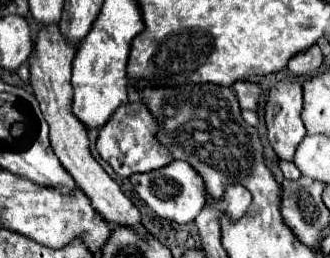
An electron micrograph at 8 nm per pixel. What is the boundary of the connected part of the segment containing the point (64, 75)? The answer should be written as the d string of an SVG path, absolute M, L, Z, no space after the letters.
M49 24L43 26L37 32L37 40L33 44L33 54L29 56L29 84L33 88L35 98L41 104L41 112L49 124L49 138L51 138L51 148L57 154L57 158L61 160L63 168L73 176L73 180L77 182L77 186L87 192L93 208L111 224L125 224L125 226L133 226L137 232L145 234L147 230L141 224L141 214L139 210L133 206L133 202L121 192L121 188L111 180L111 176L99 166L99 162L91 156L89 150L89 140L87 140L87 130L83 128L83 124L71 114L71 96L73 96L73 88L71 88L71 62L75 58L77 48L65 40L65 36L59 30L59 24Z

